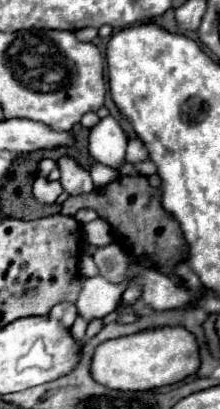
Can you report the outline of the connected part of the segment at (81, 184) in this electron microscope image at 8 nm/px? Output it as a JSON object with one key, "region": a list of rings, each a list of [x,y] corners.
{"region":[[[71,157],[57,161],[61,169],[61,185],[69,195],[87,195],[93,191],[93,181],[85,169],[81,169]]]}

